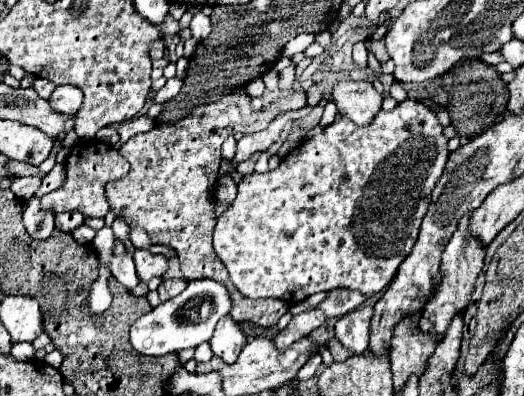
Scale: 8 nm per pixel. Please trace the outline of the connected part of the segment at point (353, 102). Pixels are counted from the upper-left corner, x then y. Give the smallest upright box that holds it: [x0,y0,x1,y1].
[334,82,384,126]

